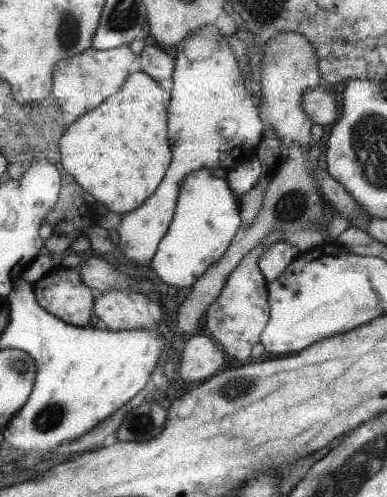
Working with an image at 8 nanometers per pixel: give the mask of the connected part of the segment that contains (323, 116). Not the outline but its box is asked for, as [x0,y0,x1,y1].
[302,86,337,125]

